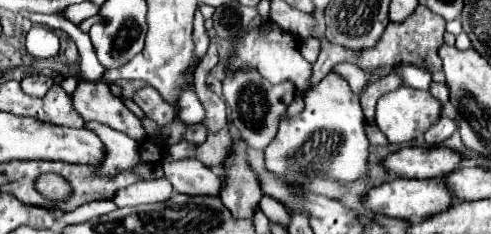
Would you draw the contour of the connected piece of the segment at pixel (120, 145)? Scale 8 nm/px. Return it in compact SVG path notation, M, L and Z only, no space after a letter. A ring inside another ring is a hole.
M86 124L86 128L90 128L92 132L96 132L104 146L110 148L100 172L102 174L114 174L120 170L132 170L136 172L142 180L152 180L152 178L160 178L162 176L162 166L154 166L154 168L146 168L146 164L142 164L138 160L138 144L136 140L132 140L130 136L126 136L124 132L118 132L106 124Z

